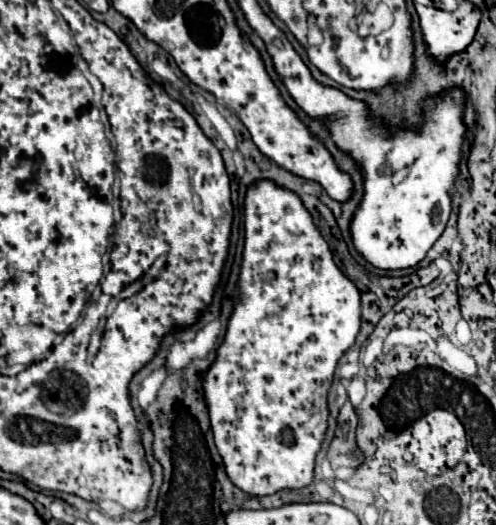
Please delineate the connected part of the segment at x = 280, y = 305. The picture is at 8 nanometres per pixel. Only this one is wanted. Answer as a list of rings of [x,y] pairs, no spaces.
[[[257,181],[253,187],[249,187],[245,197],[245,251],[243,251],[243,263],[241,263],[241,275],[239,275],[239,289],[241,289],[241,303],[235,305],[235,311],[229,319],[227,335],[217,349],[217,359],[207,371],[205,379],[205,391],[207,391],[207,407],[211,415],[211,429],[215,435],[215,445],[219,447],[219,453],[225,463],[225,471],[229,479],[245,493],[249,495],[271,495],[279,489],[299,489],[313,481],[313,465],[315,455],[321,447],[323,435],[327,431],[327,393],[333,381],[333,371],[341,355],[355,343],[355,337],[359,333],[361,325],[361,301],[357,287],[339,271],[339,267],[333,263],[329,245],[313,225],[313,219],[309,211],[303,207],[301,199],[287,189],[277,187],[271,181]]]

